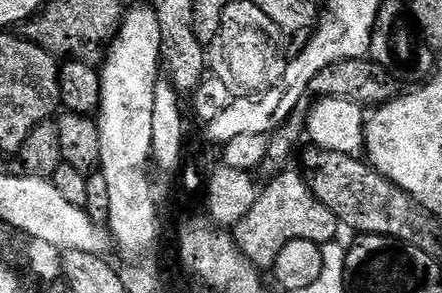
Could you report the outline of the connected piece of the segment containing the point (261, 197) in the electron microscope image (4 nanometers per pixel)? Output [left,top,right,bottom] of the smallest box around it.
[235,173,339,269]

